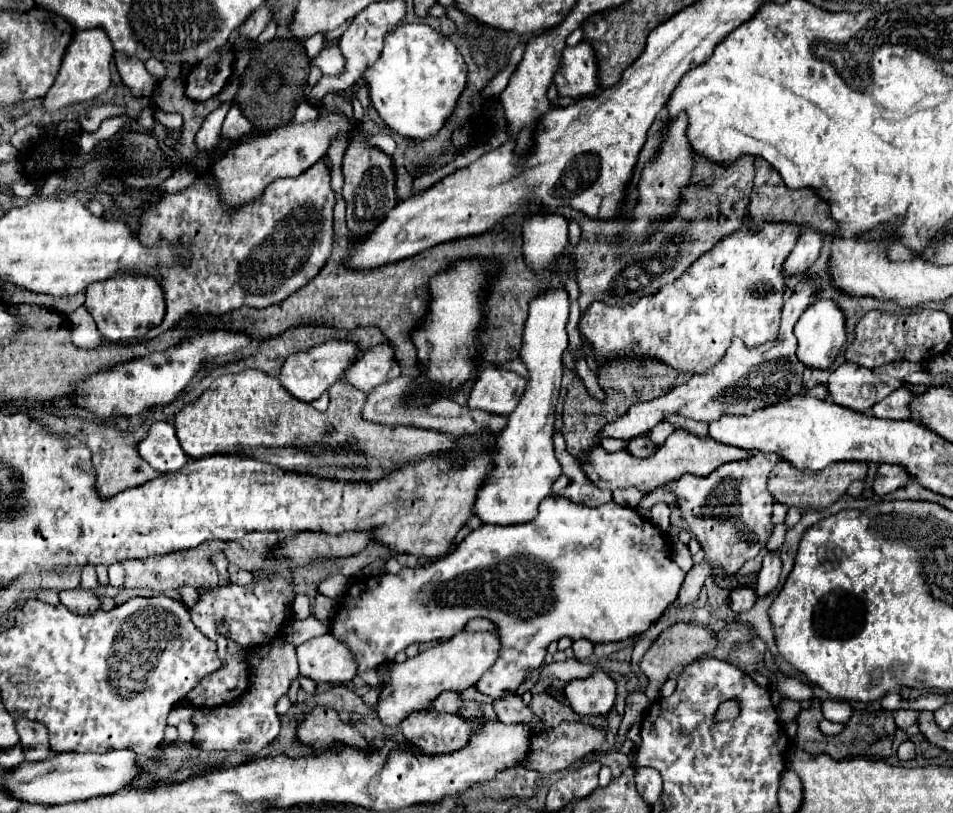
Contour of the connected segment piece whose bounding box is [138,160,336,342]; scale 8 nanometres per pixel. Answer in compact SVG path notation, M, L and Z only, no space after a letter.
M320 160L316 162L314 166L310 166L308 170L304 170L300 176L296 178L276 178L272 184L268 184L264 188L264 192L260 194L260 198L254 198L252 202L248 204L242 204L242 206L234 206L234 208L224 208L226 204L222 202L220 198L220 190L216 184L210 184L206 182L204 178L196 178L194 184L190 184L188 188L180 190L180 192L174 192L174 194L168 194L164 198L160 198L156 204L150 204L148 210L144 212L142 216L142 226L140 226L140 240L142 242L156 242L156 238L188 238L188 242L192 242L192 266L188 266L188 270L172 270L172 274L164 274L164 294L166 294L166 316L162 320L160 326L152 328L144 338L140 338L142 342L150 340L150 338L156 338L160 334L164 334L172 324L176 324L186 312L194 312L194 314L228 314L232 310L238 310L242 306L250 306L250 308L266 308L266 306L272 306L272 304L278 304L282 300L286 300L288 296L292 296L296 290L300 290L302 286L306 286L320 270L322 266L326 264L328 256L332 254L332 240L334 240L334 228L332 228L332 210L334 210L334 204L336 204L336 196L334 196L334 190L330 186L330 170L326 168L326 164Z

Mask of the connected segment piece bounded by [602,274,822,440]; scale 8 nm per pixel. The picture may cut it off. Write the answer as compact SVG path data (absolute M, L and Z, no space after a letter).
M800 274L796 288L790 292L790 296L784 302L782 308L782 322L780 322L780 334L774 342L768 342L758 348L746 348L742 342L736 338L734 344L730 346L728 354L716 364L708 374L696 374L692 376L686 384L676 386L674 390L666 392L664 396L650 400L650 402L638 402L634 404L622 418L618 418L614 424L604 426L602 436L610 438L620 438L620 440L632 440L636 436L642 436L648 428L656 426L666 414L682 414L686 418L698 420L698 422L714 422L722 414L740 414L740 416L750 416L752 412L774 406L778 402L784 402L788 398L794 398L798 394L804 394L804 362L798 360L796 356L796 336L794 336L794 324L800 318L800 314L818 300L822 280L816 276Z

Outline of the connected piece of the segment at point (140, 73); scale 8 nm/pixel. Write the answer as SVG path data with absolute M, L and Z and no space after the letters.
M114 54L114 60L122 76L122 82L132 90L134 96L146 96L154 92L156 78L144 68L144 62L134 58L124 58L122 54Z

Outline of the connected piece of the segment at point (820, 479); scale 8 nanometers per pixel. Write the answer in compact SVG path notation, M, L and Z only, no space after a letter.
M780 460L770 474L768 490L772 492L776 502L782 502L788 506L824 508L824 506L830 506L832 502L836 502L838 496L842 496L854 480L864 478L866 472L868 472L868 464L864 464L864 462L834 462L834 464L826 466L824 470L812 472L812 470L796 470L788 460Z

